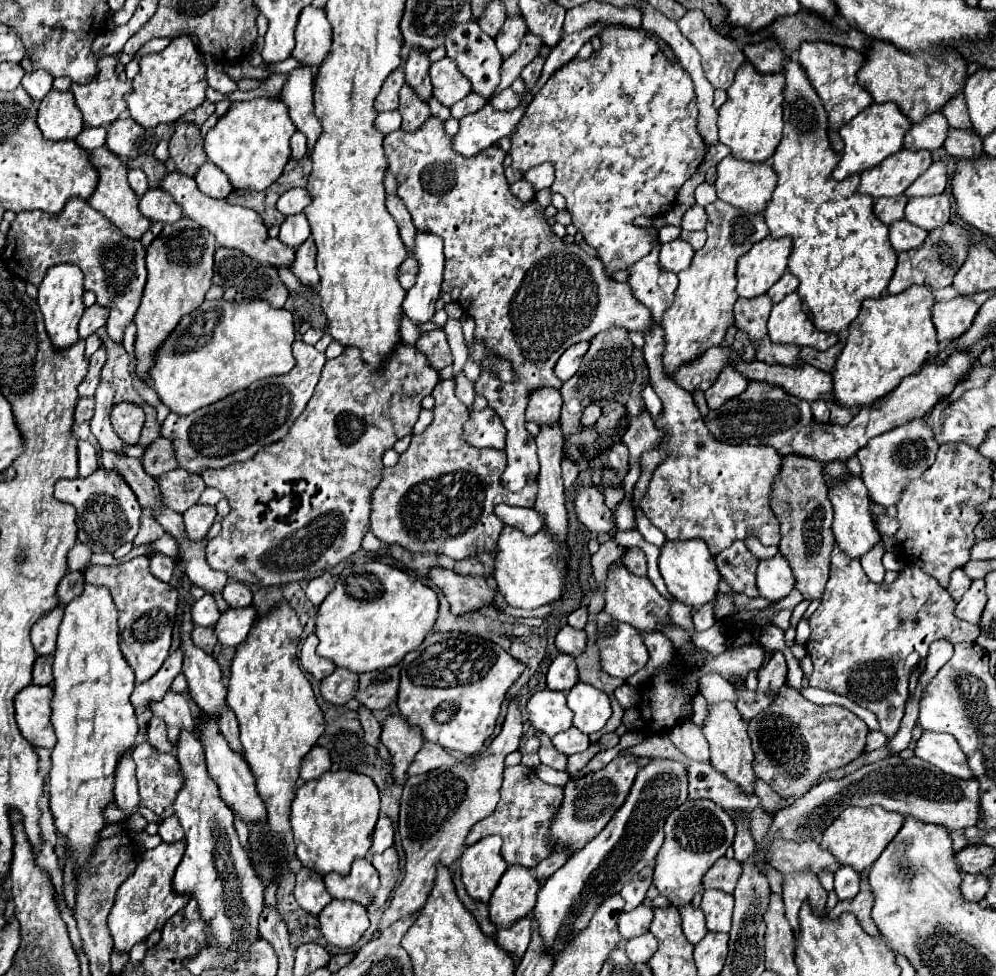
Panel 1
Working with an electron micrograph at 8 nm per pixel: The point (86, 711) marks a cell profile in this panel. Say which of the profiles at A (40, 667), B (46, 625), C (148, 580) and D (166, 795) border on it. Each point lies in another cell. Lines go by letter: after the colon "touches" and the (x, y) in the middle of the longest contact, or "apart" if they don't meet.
A: touches (52, 671)
B: touches (57, 630)
C: touches (117, 626)
D: touches (135, 773)

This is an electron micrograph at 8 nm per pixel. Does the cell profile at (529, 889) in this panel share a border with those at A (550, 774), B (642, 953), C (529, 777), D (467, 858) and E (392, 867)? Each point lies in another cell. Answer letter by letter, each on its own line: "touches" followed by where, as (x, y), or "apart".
A: apart
B: apart
C: touches (521, 865)
D: touches (497, 884)
E: apart

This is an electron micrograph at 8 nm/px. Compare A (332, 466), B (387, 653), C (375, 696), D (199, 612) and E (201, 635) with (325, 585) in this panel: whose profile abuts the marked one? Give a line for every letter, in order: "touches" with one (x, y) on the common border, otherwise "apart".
A: touches (316, 575)
B: touches (329, 592)
C: apart
D: apart
E: apart

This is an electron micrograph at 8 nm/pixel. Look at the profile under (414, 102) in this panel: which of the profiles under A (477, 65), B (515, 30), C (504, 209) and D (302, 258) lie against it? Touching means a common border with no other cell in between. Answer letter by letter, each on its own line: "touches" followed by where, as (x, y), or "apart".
A: apart
B: apart
C: touches (415, 130)
D: apart

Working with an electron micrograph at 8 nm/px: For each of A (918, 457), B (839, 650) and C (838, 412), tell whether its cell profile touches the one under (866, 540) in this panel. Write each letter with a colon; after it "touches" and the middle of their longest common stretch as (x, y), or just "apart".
A: touches (866, 486)
B: touches (846, 553)
C: apart

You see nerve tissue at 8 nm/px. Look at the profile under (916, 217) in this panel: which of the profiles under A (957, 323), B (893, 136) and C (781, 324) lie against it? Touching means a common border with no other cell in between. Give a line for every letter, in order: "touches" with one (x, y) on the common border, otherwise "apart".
A: apart
B: apart
C: apart

